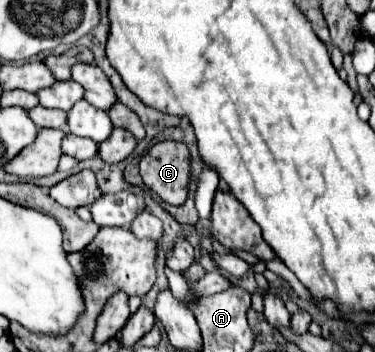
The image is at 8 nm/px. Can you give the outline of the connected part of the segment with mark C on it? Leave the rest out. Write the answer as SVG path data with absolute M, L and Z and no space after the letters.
M157 142L141 158L143 182L169 204L185 204L189 194L189 148L181 142Z

